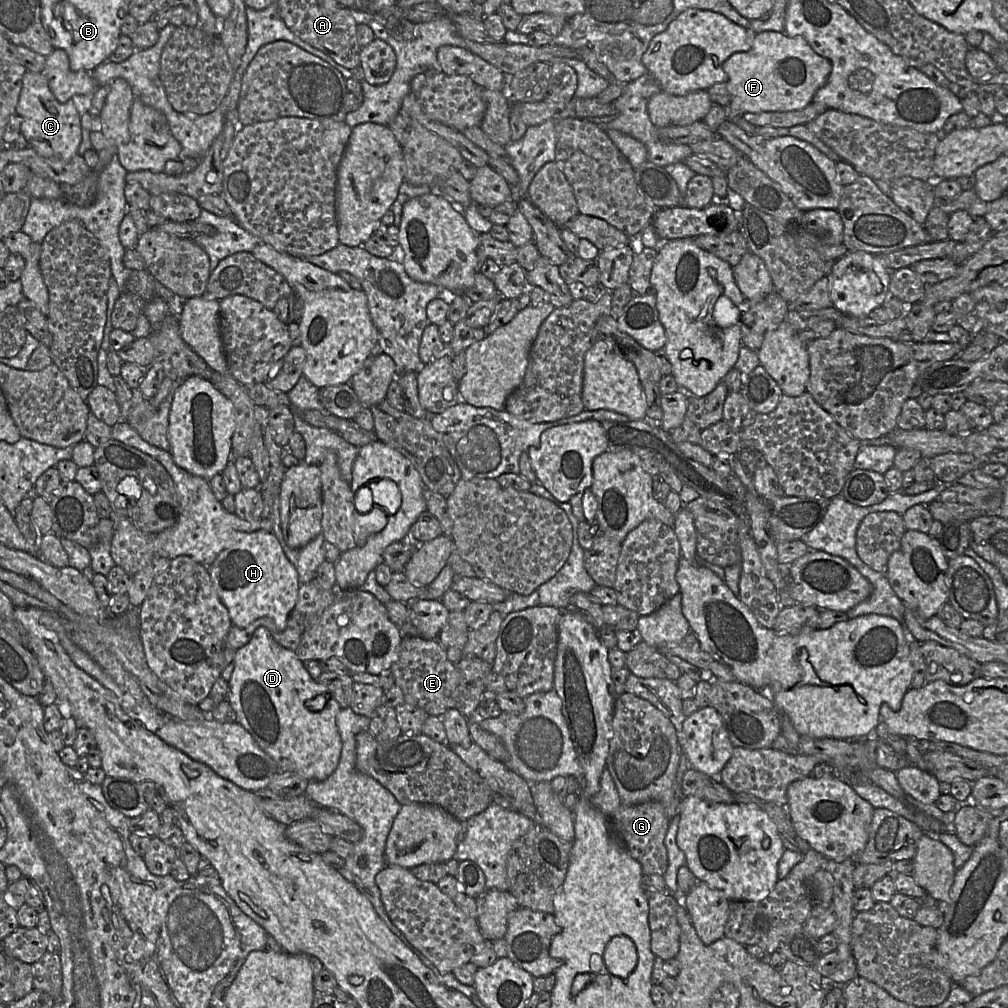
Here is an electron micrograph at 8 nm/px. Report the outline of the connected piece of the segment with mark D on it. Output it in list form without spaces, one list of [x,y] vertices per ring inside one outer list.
[[[264,626],[258,627],[249,642],[235,651],[232,664],[227,701],[236,712],[236,721],[275,761],[279,772],[294,772],[308,781],[326,780],[337,768],[342,750],[336,725],[336,715],[342,707],[330,696],[327,687],[313,679],[295,652],[279,645]]]

